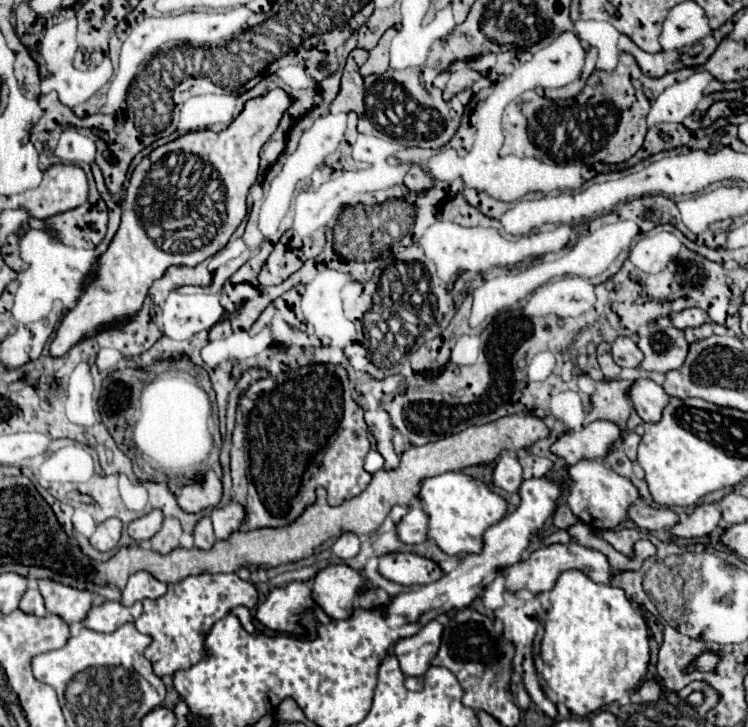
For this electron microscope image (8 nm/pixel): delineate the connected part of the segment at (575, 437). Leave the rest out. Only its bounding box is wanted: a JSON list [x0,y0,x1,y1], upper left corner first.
[551,420,621,464]

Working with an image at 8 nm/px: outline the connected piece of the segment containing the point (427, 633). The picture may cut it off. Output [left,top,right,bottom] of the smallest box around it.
[395,620,443,676]

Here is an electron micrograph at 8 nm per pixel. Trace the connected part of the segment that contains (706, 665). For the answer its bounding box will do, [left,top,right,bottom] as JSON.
[695,650,718,670]

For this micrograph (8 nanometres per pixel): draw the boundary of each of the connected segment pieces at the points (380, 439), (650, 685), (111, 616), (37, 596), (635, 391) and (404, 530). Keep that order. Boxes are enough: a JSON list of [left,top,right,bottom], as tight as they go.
[[365,408,399,470],[631,680,661,702],[83,602,133,632],[19,586,47,616],[629,378,669,424],[397,506,429,544]]

